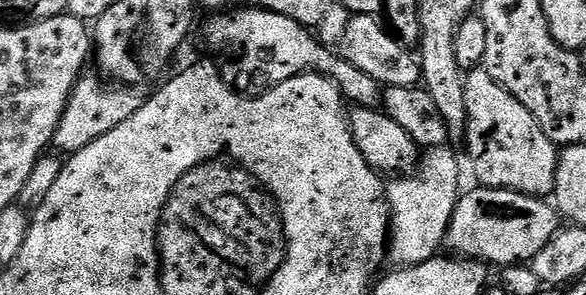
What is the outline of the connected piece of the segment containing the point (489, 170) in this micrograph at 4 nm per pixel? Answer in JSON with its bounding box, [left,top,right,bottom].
[464,65,559,197]

